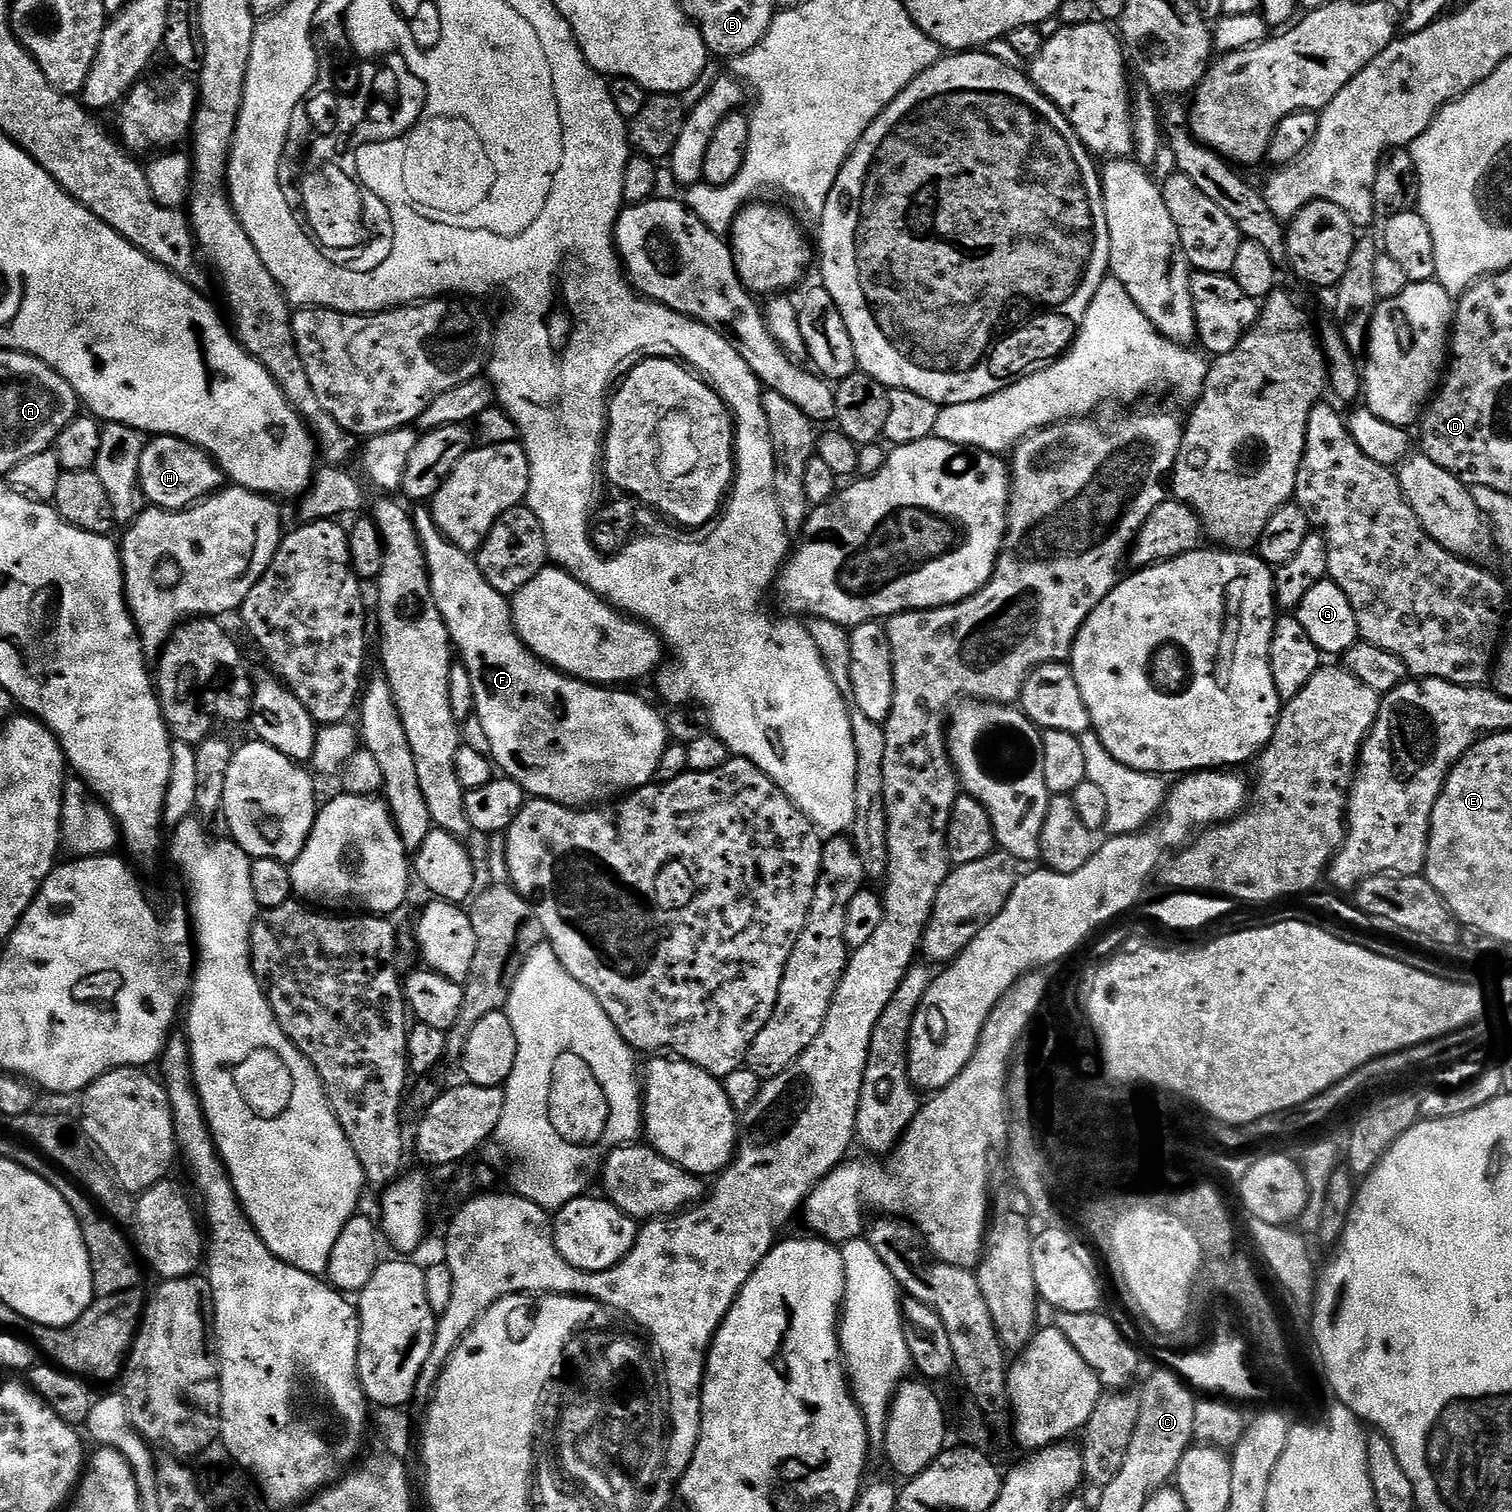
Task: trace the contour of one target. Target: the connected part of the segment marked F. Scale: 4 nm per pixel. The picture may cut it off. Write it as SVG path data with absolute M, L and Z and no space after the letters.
M420 506L415 509L414 519L420 545L424 548L424 562L428 568L428 578L430 580L430 590L434 594L434 602L442 614L442 618L448 627L448 638L452 641L453 649L458 653L464 669L470 674L470 682L474 682L474 702L476 703L476 715L482 722L486 730L486 738L490 738L490 756L494 761L495 767L500 768L507 779L518 782L522 785L525 793L529 797L539 798L541 800L553 800L559 804L565 804L568 808L586 808L589 806L600 806L621 794L631 794L637 788L645 788L647 784L656 780L656 771L658 762L662 762L662 754L669 746L668 731L664 725L664 716L656 713L646 701L634 693L632 690L617 690L612 686L601 686L598 684L587 684L585 680L576 680L556 668L551 668L549 664L537 658L530 649L522 642L520 635L516 633L516 627L512 625L512 605L509 597L503 596L486 578L482 578L482 570L477 566L475 559L469 553L458 550L444 537L438 530L434 522L431 511L427 507Z

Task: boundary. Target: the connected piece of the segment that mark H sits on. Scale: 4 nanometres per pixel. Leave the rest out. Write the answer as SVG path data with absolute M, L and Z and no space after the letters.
M153 435L145 443L138 462L138 478L145 501L151 507L162 508L166 512L191 508L226 484L224 471L207 452L177 436Z

